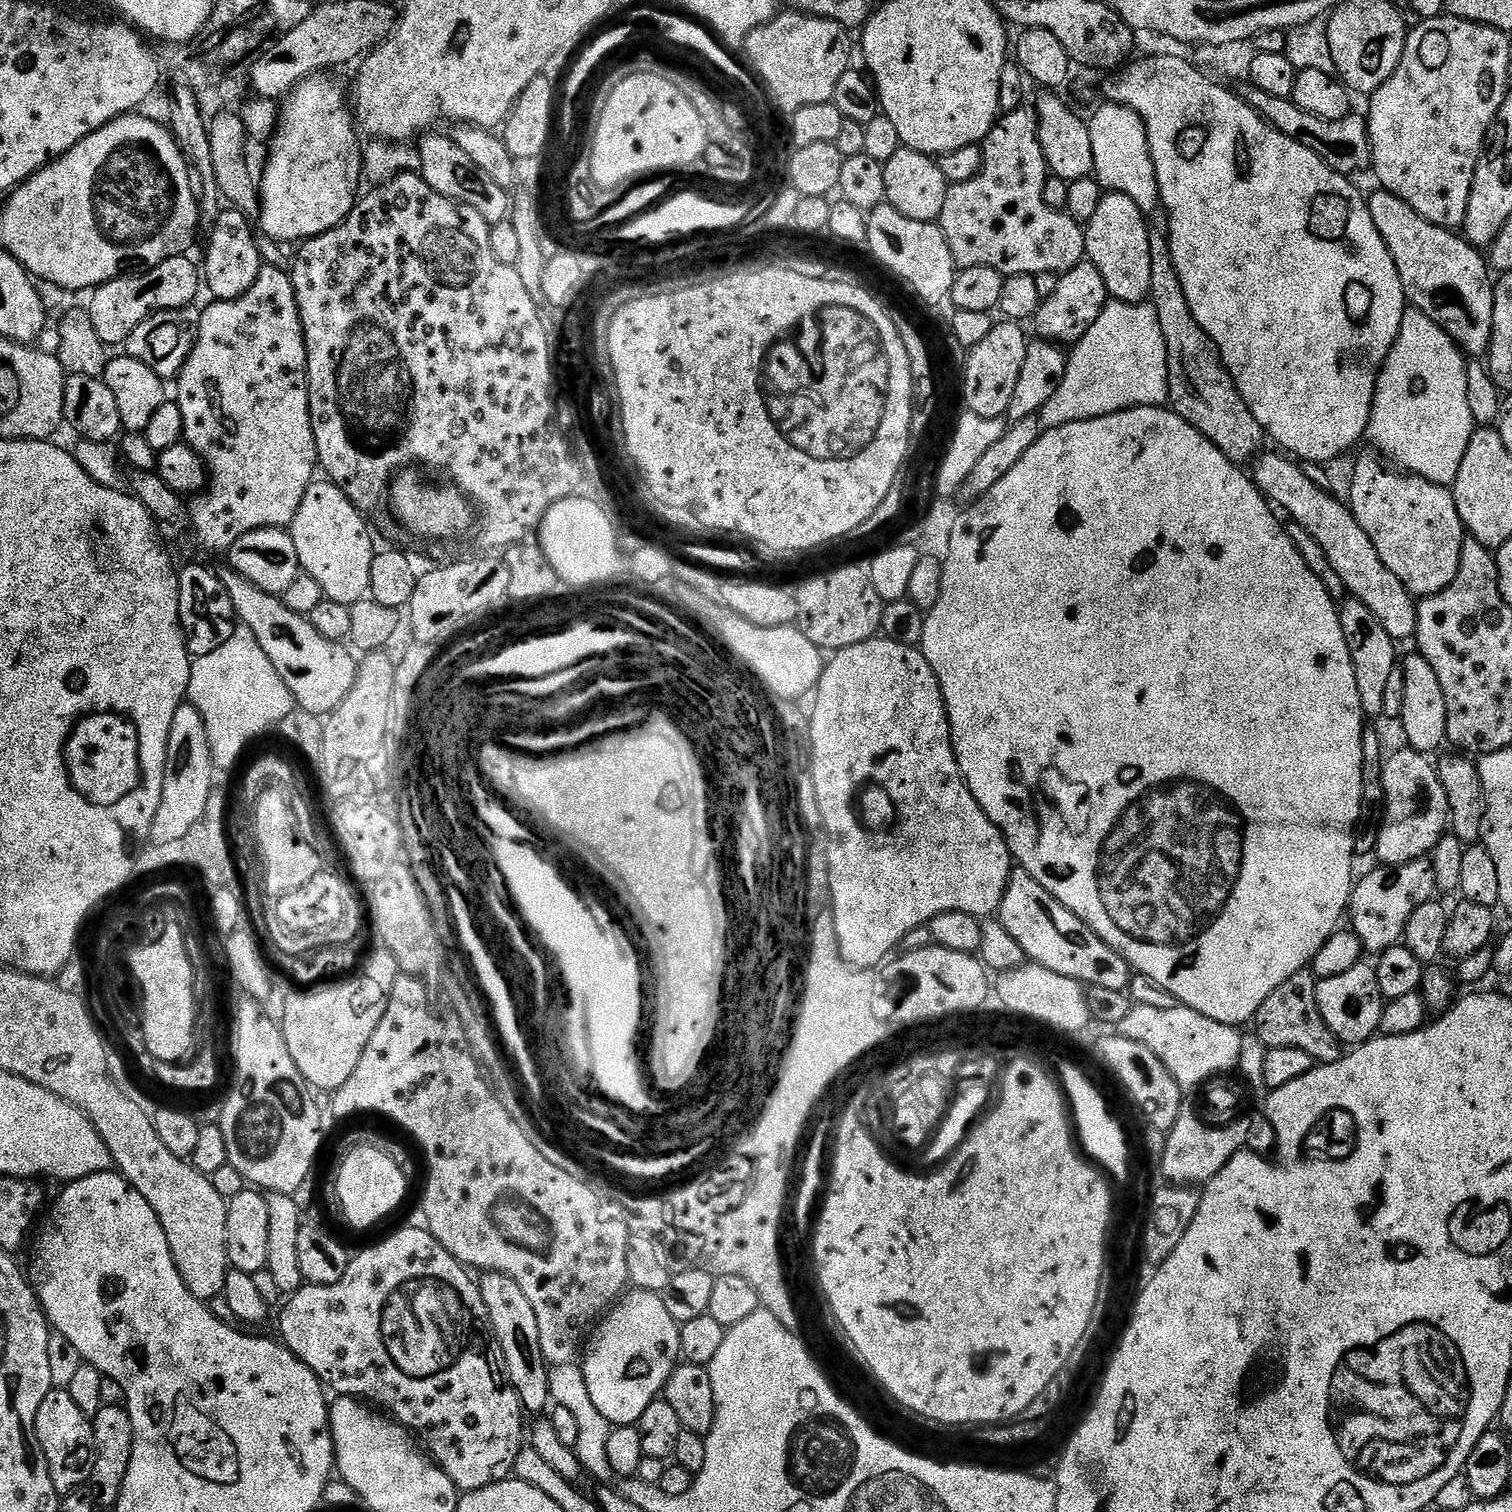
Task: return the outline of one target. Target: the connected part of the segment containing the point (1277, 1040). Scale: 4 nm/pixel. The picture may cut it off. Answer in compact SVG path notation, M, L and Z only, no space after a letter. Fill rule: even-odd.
M1305 970L1286 978L1266 1002L1257 1010L1254 1017L1256 1024L1256 1036L1264 1043L1265 1049L1277 1048L1278 1046L1294 1046L1294 1050L1303 1050L1310 1054L1310 1058L1316 1064L1329 1064L1338 1062L1342 1055L1342 1045L1326 1026L1322 1014L1318 1010L1318 998L1316 997L1316 985L1318 981L1314 973Z

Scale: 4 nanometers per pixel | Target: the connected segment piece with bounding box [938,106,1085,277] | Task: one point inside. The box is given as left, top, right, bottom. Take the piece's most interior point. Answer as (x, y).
(999, 219)

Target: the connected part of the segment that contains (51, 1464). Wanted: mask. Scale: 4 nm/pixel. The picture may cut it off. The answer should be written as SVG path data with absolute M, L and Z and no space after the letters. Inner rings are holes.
M54 1390L46 1394L42 1406L38 1406L36 1437L57 1492L72 1492L76 1488L85 1487L91 1481L96 1465L92 1420L86 1414L82 1414L82 1410L78 1410L74 1398L70 1398L66 1390Z

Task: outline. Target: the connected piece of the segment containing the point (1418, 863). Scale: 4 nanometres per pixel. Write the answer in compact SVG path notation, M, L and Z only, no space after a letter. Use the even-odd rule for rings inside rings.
M1431 859L1411 860L1408 864L1376 866L1373 872L1355 881L1350 901L1351 931L1358 934L1365 953L1379 954L1404 939L1410 914L1437 895Z

